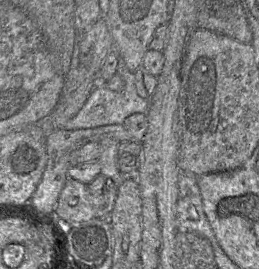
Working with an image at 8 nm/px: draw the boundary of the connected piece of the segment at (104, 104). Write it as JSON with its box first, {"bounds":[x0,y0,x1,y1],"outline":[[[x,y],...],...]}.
{"bounds":[60,57,149,130],"outline":[[[119,57],[117,73],[124,80],[124,89],[114,92],[104,87],[94,87],[79,112],[60,129],[78,130],[122,124],[135,113],[146,114],[149,99],[141,98],[135,87],[134,73],[128,70]]]}

